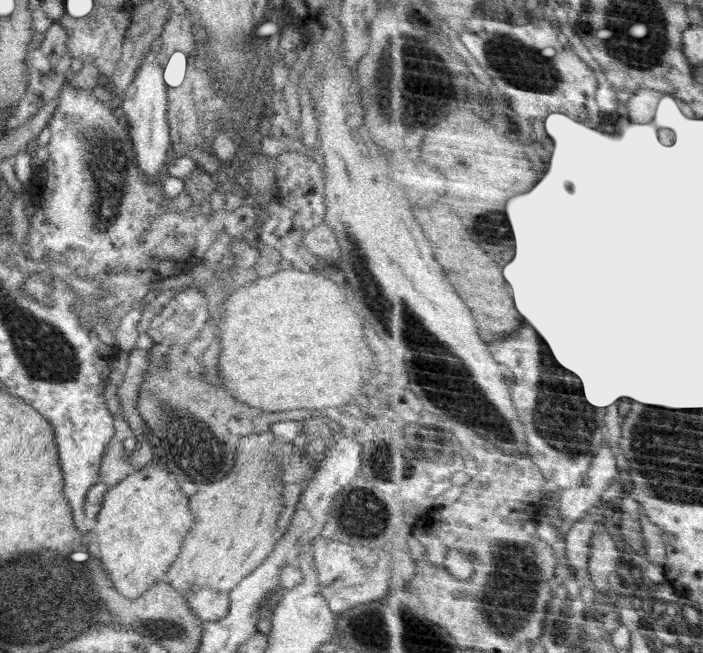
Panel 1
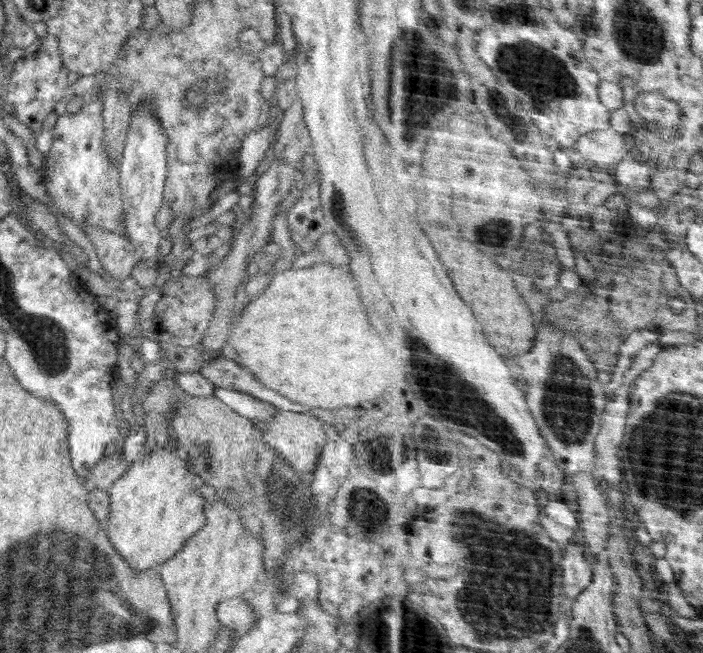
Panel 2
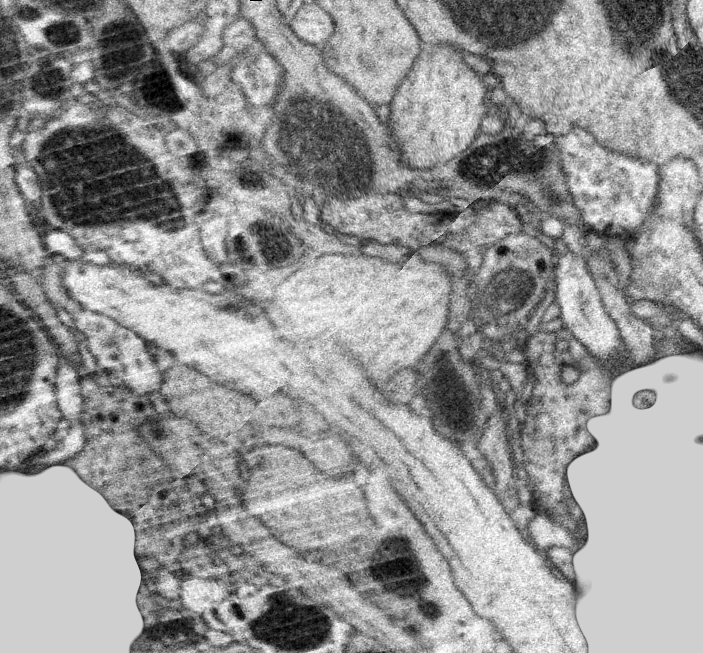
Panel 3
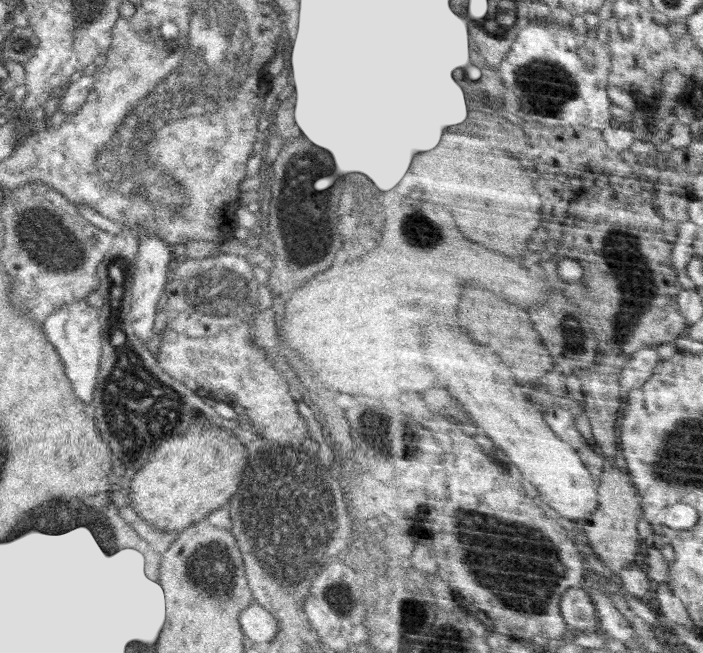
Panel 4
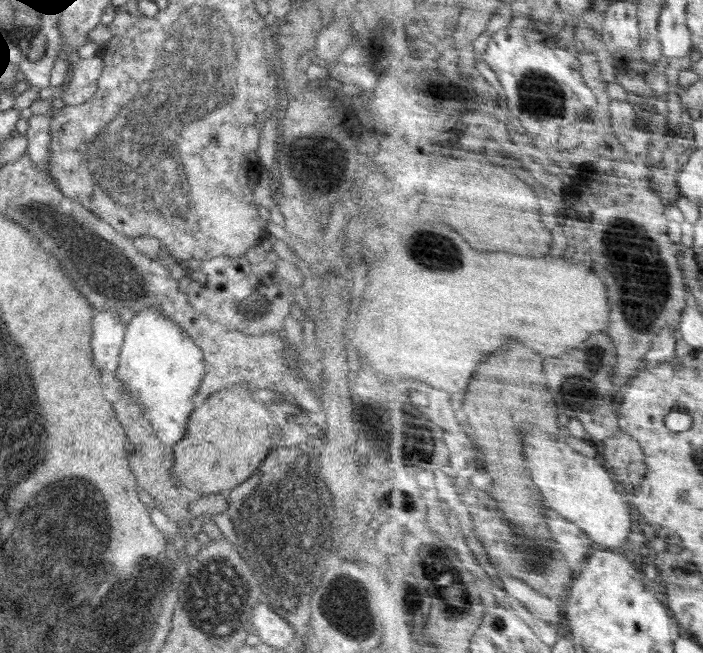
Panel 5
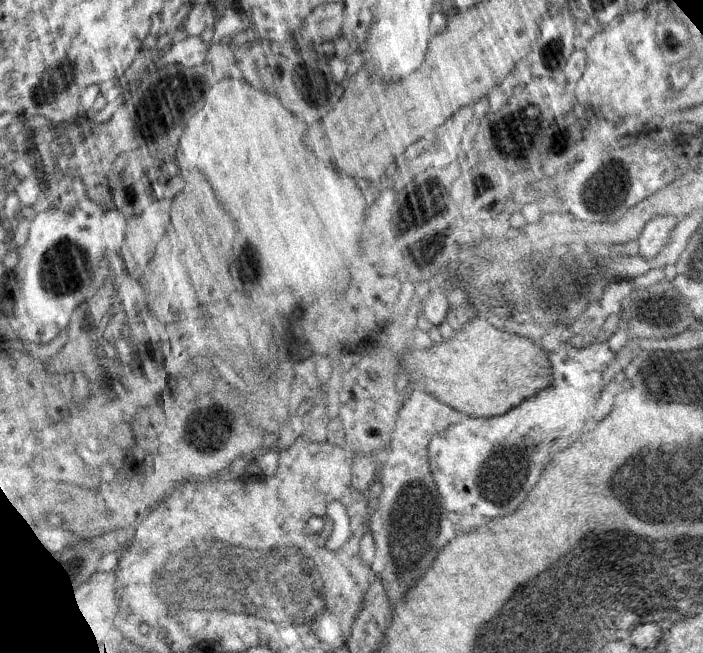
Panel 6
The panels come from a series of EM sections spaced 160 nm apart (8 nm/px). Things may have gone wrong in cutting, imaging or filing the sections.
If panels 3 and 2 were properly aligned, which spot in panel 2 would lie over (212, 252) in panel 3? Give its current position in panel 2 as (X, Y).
(436, 456)

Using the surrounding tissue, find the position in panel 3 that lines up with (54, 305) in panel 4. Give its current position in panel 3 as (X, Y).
(638, 213)

